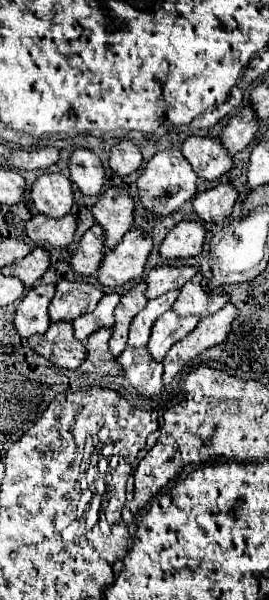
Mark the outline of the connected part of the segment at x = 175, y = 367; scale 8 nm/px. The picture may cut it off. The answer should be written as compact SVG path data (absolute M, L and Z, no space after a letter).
M227 302L219 312L215 312L213 316L203 318L189 336L185 336L181 342L173 344L171 350L167 352L165 360L163 360L165 384L173 382L173 378L197 354L205 352L211 346L221 344L229 336L229 332L233 330L233 322L237 320L237 316L239 316L237 308L231 302Z

